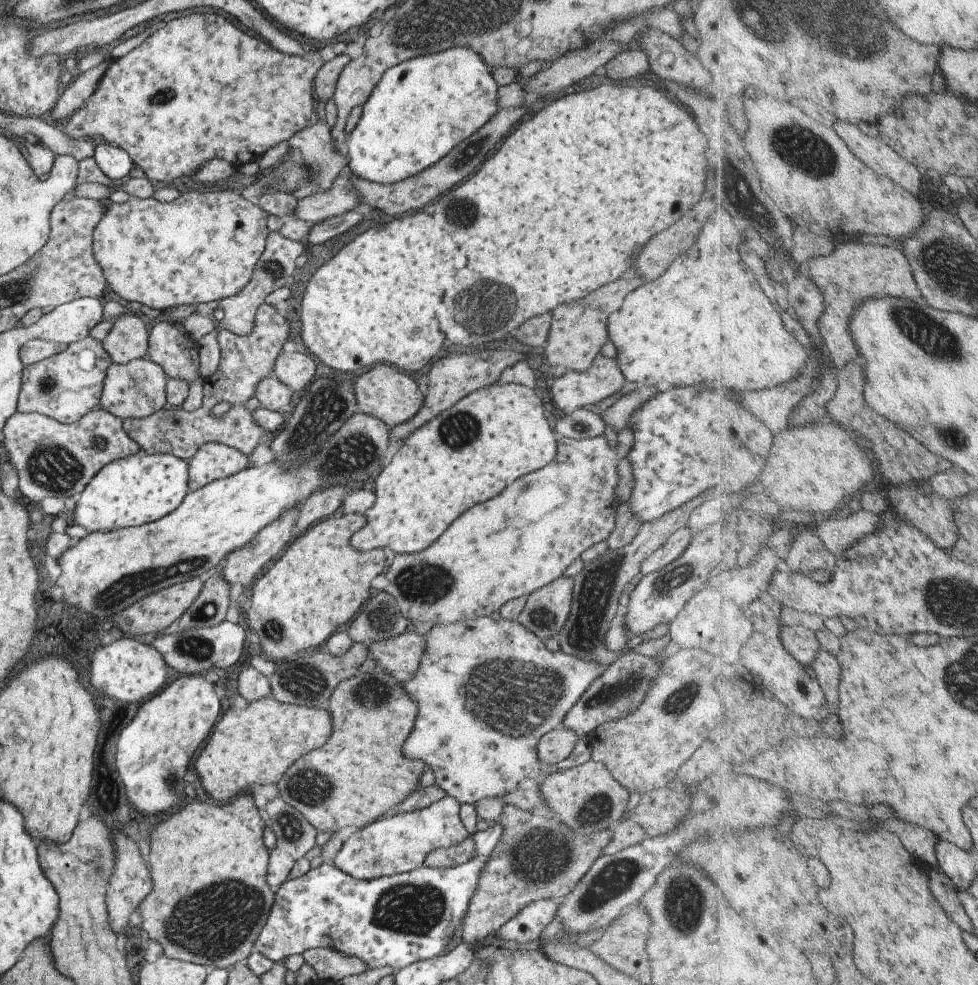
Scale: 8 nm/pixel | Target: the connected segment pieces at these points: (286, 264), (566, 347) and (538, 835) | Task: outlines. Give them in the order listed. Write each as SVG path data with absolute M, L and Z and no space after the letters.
M269 232L265 248L263 248L263 252L261 252L261 256L253 268L253 274L249 278L249 282L241 288L241 292L237 292L235 296L223 298L223 300L197 304L192 314L210 318L213 310L219 306L223 310L223 318L219 320L219 323L216 323L218 329L226 329L235 335L251 334L257 308L265 301L265 295L271 294L273 290L282 288L290 282L295 269L295 260L298 260L304 245L305 243L283 238L277 232Z
M625 272L615 282L597 288L589 296L557 306L551 314L545 345L539 350L539 352L543 352L545 362L554 367L563 366L568 370L577 370L578 372L588 370L593 364L593 360L599 355L603 344L607 342L607 330L605 330L607 314L613 312L615 308L619 308L625 292L635 290L639 284L641 284L641 280L637 276L633 276L633 272Z
M505 806L495 822L501 824L503 834L497 840L478 876L461 932L462 943L475 945L506 924L523 906L548 897L559 898L573 888L601 850L611 840L611 829L593 834L575 834L563 822L547 816L535 816L515 806Z

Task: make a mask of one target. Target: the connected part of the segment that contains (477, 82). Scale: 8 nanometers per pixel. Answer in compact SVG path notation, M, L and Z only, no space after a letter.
M453 46L437 54L411 58L383 72L362 105L355 127L344 138L342 155L346 168L361 180L379 184L399 182L439 162L453 146L479 130L498 111L497 84L485 62L469 48Z

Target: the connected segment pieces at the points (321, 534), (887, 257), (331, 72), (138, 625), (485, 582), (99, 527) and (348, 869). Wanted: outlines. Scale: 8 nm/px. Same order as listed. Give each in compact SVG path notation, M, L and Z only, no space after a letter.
M337 513L317 522L297 536L285 548L283 556L255 580L243 624L259 639L267 661L278 664L290 660L295 652L317 649L333 630L349 622L357 608L369 598L371 580L383 570L383 550L357 552L349 546L349 538L363 528L363 524L363 513Z
M841 242L828 256L809 261L808 275L825 295L827 310L821 317L819 328L831 352L835 368L843 370L855 358L861 359L858 346L850 331L850 322L856 308L871 297L897 297L924 300L923 290L915 278L910 260L900 246L879 246L863 242Z
M339 54L332 60L327 60L315 74L312 90L315 102L321 100L321 102L327 102L329 98L332 98L335 90L335 84L341 70L351 62L351 58L345 54Z
M196 577L162 589L161 591L155 591L151 595L145 596L121 610L113 622L126 637L163 631L183 615L183 612L189 608L191 602L197 598L197 594L201 592L202 586L203 582L201 582L200 578Z
M604 434L585 440L562 437L557 442L555 458L545 468L515 480L495 498L463 512L445 528L439 540L423 552L395 554L387 568L389 585L385 591L395 600L402 618L445 625L487 617L501 604L519 596L527 597L535 588L559 578L585 550L606 541L611 534L616 511L613 500L616 499L618 463L615 446L608 445Z
M139 452L109 462L74 498L72 521L88 533L105 533L150 524L175 510L183 496L188 494L187 476L187 462L168 453L145 455Z
M445 796L437 800L437 802L425 806L425 808L413 810L413 812L401 812L383 816L369 824L369 826L365 826L365 828L354 832L345 842L342 842L339 851L335 854L331 863L335 868L341 870L341 872L345 872L345 874L357 880L373 880L380 877L389 877L411 872L415 868L423 865L425 856L431 850L455 846L455 844L463 842L467 836L472 836L469 834L469 830L461 824L459 808L459 802L455 798Z

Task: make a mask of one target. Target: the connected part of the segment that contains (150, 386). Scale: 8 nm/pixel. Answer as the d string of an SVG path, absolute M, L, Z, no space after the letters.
M147 358L133 360L127 364L111 363L105 370L99 406L121 420L144 418L161 410L166 405L165 384L167 378L163 370Z

